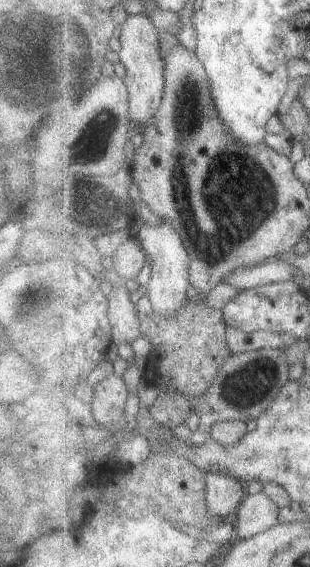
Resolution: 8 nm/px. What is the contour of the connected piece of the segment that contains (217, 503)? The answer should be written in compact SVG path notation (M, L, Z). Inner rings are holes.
M222 471L207 472L208 509L218 517L235 516L247 493L247 485Z

